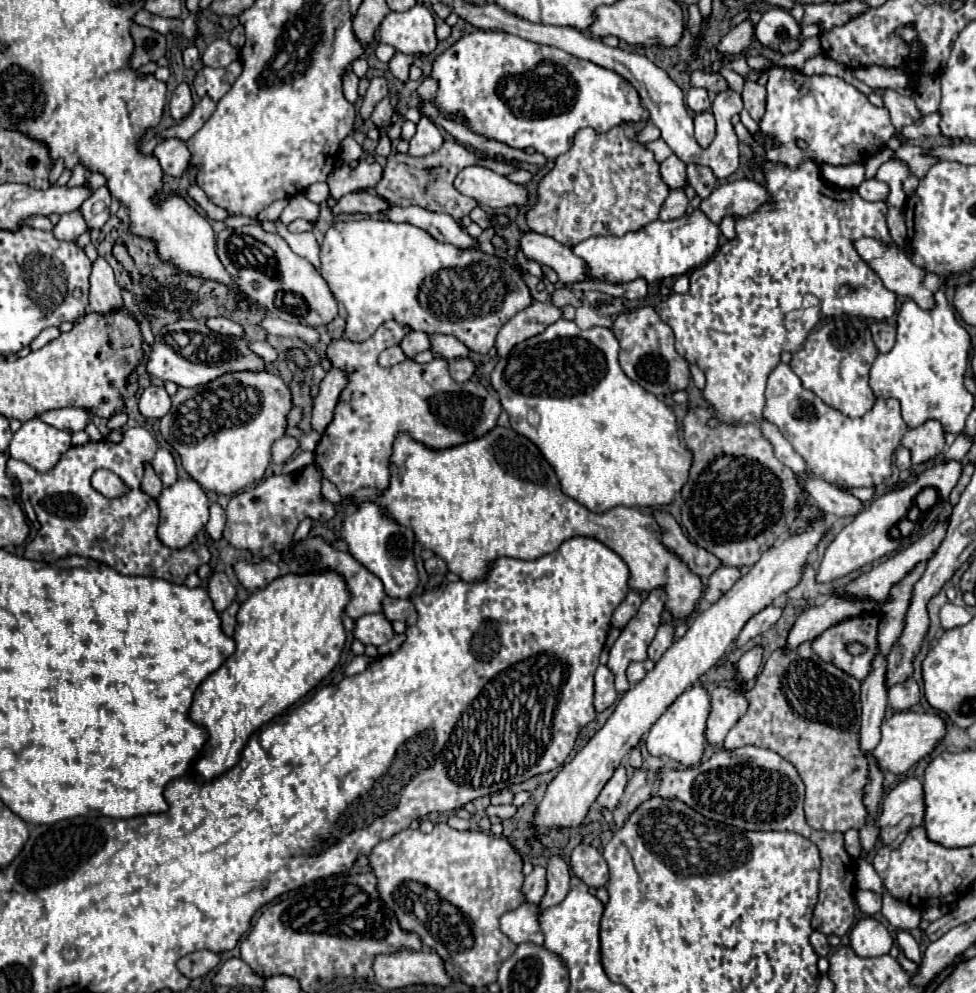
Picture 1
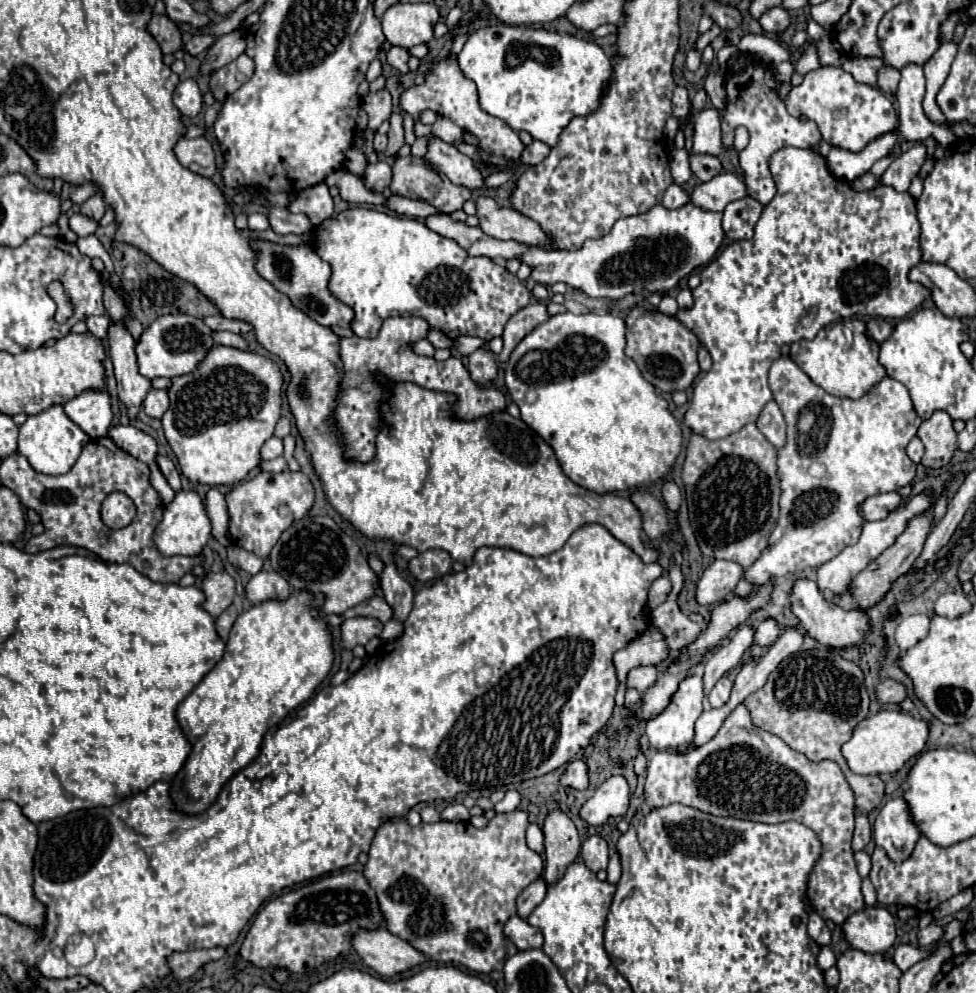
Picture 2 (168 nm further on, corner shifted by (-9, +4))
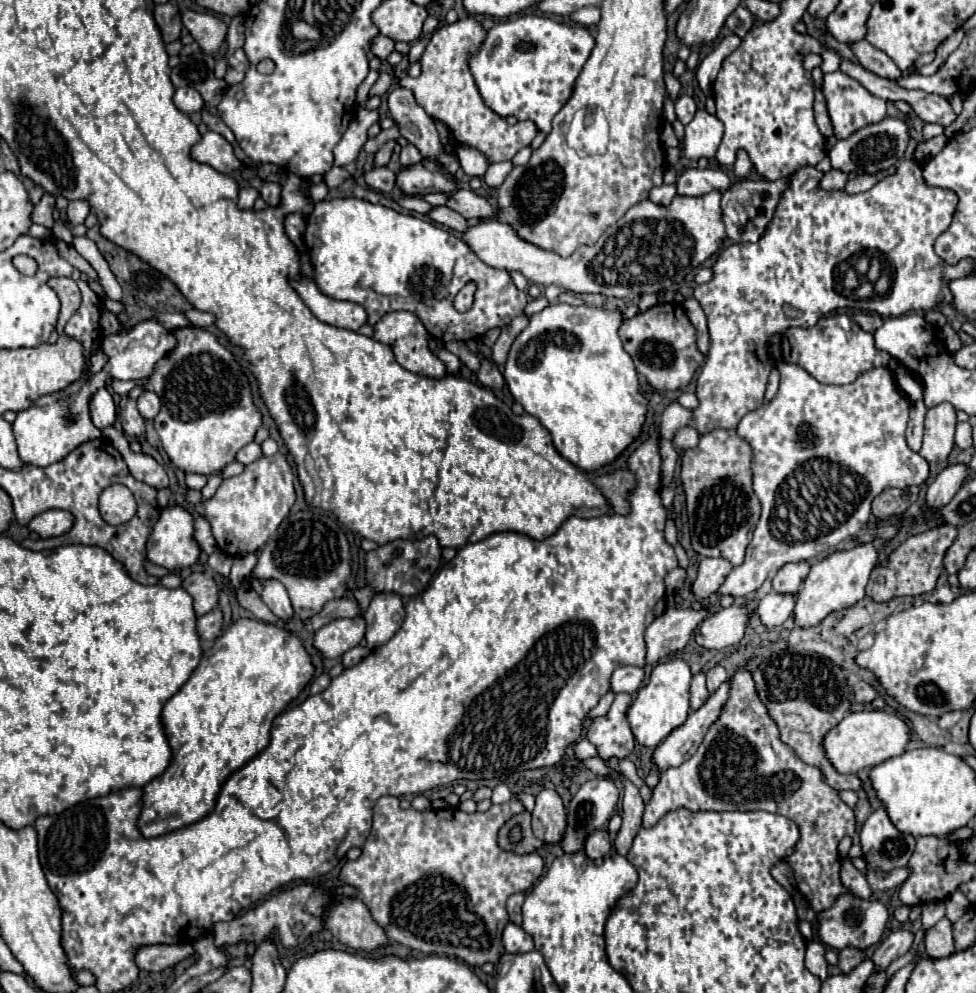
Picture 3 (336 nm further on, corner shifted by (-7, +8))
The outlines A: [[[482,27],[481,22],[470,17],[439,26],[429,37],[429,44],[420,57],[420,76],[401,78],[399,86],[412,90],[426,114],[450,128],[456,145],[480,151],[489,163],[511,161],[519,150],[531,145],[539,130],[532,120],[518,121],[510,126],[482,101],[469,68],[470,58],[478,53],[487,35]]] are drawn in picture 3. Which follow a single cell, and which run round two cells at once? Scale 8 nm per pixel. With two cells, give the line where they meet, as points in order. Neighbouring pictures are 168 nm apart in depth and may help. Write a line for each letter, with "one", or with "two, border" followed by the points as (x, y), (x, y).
A: one

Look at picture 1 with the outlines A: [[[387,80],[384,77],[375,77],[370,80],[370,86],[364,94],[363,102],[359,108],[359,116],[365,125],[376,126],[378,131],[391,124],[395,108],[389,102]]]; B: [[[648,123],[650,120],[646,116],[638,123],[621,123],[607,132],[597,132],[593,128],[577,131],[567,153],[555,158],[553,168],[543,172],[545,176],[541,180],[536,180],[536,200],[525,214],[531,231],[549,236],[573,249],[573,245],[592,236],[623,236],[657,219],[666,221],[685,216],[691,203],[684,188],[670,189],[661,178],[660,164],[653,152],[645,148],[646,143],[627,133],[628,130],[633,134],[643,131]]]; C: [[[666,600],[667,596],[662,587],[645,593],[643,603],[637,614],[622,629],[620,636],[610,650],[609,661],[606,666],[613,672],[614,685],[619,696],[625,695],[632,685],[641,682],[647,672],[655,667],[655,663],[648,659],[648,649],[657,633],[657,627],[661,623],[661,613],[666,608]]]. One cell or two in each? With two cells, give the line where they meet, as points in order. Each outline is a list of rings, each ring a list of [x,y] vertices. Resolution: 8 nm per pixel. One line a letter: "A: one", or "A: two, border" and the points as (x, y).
A: two, border (388, 96), (385, 96), (372, 109), (370, 121)
B: two, border (670, 189), (659, 208), (659, 218)
C: two, border (648, 659), (633, 661), (626, 668), (626, 679), (631, 685)

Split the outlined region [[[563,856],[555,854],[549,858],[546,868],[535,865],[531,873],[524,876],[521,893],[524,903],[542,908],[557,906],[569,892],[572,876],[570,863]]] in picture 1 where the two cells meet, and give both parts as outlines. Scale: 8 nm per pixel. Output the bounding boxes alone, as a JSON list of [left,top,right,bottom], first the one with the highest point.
[[540,854,572,909],[521,865,547,905]]

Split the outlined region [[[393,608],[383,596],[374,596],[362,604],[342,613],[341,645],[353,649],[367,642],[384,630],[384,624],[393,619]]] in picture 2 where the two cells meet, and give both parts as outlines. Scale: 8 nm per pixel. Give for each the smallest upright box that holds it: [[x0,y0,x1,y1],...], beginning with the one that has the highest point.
[[341,596,394,624],[341,616,384,649]]

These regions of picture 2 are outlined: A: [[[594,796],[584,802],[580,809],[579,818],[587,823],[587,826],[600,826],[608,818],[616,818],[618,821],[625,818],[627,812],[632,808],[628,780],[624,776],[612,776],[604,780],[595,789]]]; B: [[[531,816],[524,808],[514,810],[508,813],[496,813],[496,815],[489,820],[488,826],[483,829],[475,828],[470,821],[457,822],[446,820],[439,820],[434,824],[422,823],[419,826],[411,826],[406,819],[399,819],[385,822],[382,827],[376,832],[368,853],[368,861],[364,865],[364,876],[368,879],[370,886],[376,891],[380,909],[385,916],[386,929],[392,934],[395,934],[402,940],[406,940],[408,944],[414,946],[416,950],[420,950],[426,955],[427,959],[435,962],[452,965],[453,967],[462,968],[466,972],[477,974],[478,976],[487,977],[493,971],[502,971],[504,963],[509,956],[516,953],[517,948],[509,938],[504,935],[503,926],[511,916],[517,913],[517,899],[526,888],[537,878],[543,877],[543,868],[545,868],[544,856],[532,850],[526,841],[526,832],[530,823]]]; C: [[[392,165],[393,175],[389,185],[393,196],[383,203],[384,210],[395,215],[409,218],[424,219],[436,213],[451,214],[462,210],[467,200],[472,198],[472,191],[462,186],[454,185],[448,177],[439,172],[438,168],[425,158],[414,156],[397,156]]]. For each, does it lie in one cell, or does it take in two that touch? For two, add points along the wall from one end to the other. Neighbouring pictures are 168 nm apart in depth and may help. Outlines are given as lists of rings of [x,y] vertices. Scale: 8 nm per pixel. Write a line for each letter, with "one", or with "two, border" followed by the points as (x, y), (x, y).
A: one
B: one
C: two, border (393, 195), (397, 194), (422, 199), (433, 205), (439, 212)

